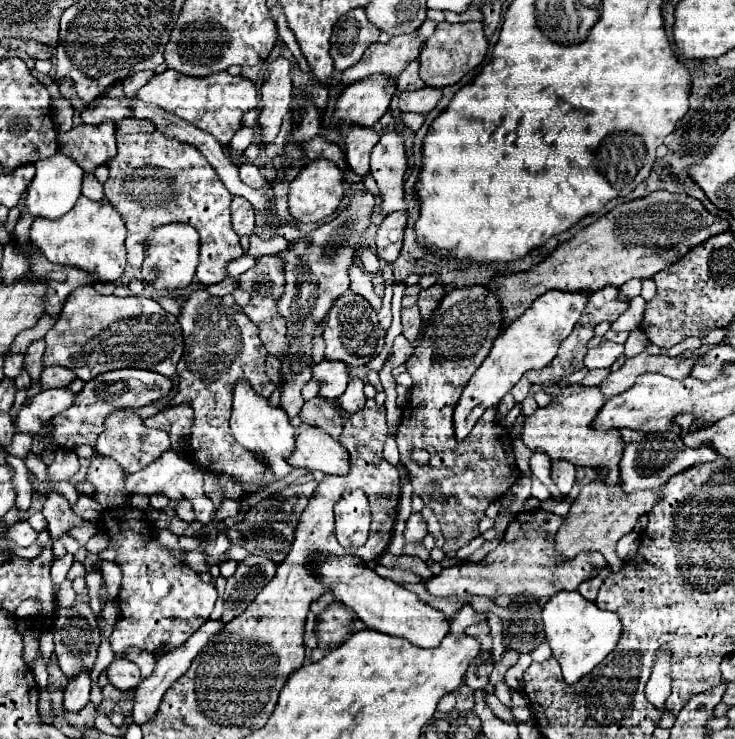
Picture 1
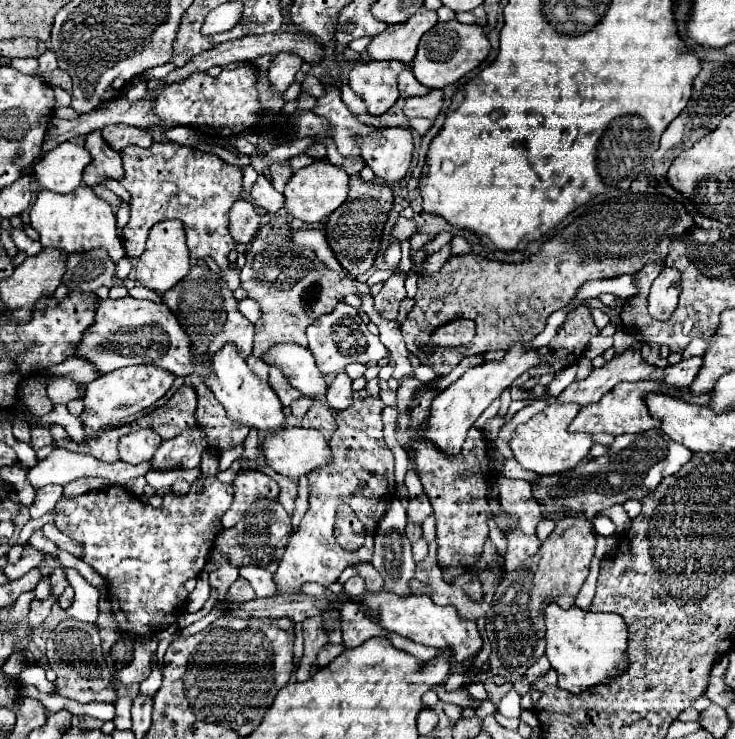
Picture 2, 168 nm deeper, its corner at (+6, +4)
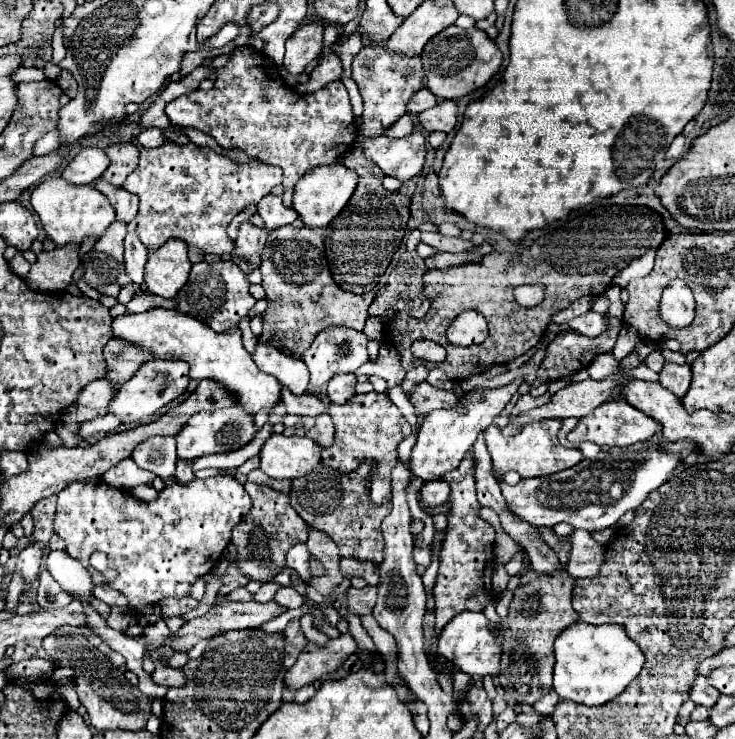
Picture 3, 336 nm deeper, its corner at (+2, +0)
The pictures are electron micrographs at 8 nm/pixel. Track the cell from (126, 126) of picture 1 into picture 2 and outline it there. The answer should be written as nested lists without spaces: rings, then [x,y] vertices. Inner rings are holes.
[[[113,124],[113,126],[105,126],[101,130],[105,142],[113,148],[113,150],[121,150],[127,144],[137,144],[141,148],[149,148],[153,144],[151,132],[145,128],[137,128],[137,126],[123,126],[123,124]]]

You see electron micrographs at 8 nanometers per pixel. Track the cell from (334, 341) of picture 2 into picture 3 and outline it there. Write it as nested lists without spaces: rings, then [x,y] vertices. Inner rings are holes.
[[[343,328],[321,332],[301,356],[311,372],[311,384],[321,388],[335,374],[355,372],[369,360],[367,342],[369,340],[363,332],[345,332]]]

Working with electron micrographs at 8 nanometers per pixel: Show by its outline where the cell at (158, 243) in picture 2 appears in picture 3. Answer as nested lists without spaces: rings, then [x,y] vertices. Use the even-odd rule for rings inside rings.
[[[169,240],[149,254],[145,266],[147,290],[161,298],[175,298],[185,286],[191,272],[187,258],[187,244],[183,240]]]

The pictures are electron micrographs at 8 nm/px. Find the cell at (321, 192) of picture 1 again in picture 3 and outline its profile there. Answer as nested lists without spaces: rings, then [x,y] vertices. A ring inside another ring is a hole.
[[[335,162],[329,166],[317,166],[297,182],[293,208],[309,228],[323,228],[343,210],[343,206],[349,202],[351,194],[355,192],[355,186],[357,186],[357,174],[345,168],[343,164]]]

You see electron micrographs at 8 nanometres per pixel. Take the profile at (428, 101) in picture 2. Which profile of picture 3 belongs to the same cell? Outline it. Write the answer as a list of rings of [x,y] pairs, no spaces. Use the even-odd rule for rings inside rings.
[[[441,100],[437,106],[419,114],[419,120],[427,132],[449,134],[457,124],[457,104],[453,100]]]

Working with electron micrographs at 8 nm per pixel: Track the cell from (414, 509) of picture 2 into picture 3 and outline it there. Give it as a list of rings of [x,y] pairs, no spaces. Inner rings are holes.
[[[435,480],[433,484],[423,484],[421,488],[421,502],[427,508],[435,508],[439,504],[445,504],[449,500],[451,488],[445,480]]]

